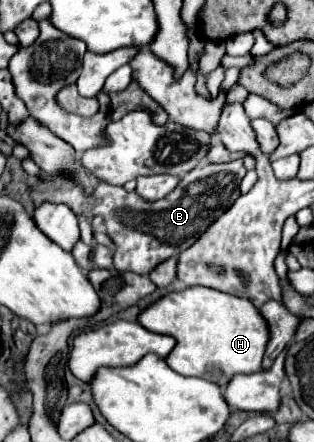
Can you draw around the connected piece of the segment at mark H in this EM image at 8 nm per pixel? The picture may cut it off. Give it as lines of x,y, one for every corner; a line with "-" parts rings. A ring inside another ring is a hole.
187,287
155,301
139,315
139,323
153,333
173,335
177,347
165,359
173,371
189,377
209,379
225,387
239,373
257,373
269,343
269,325
259,309
241,297
205,287

